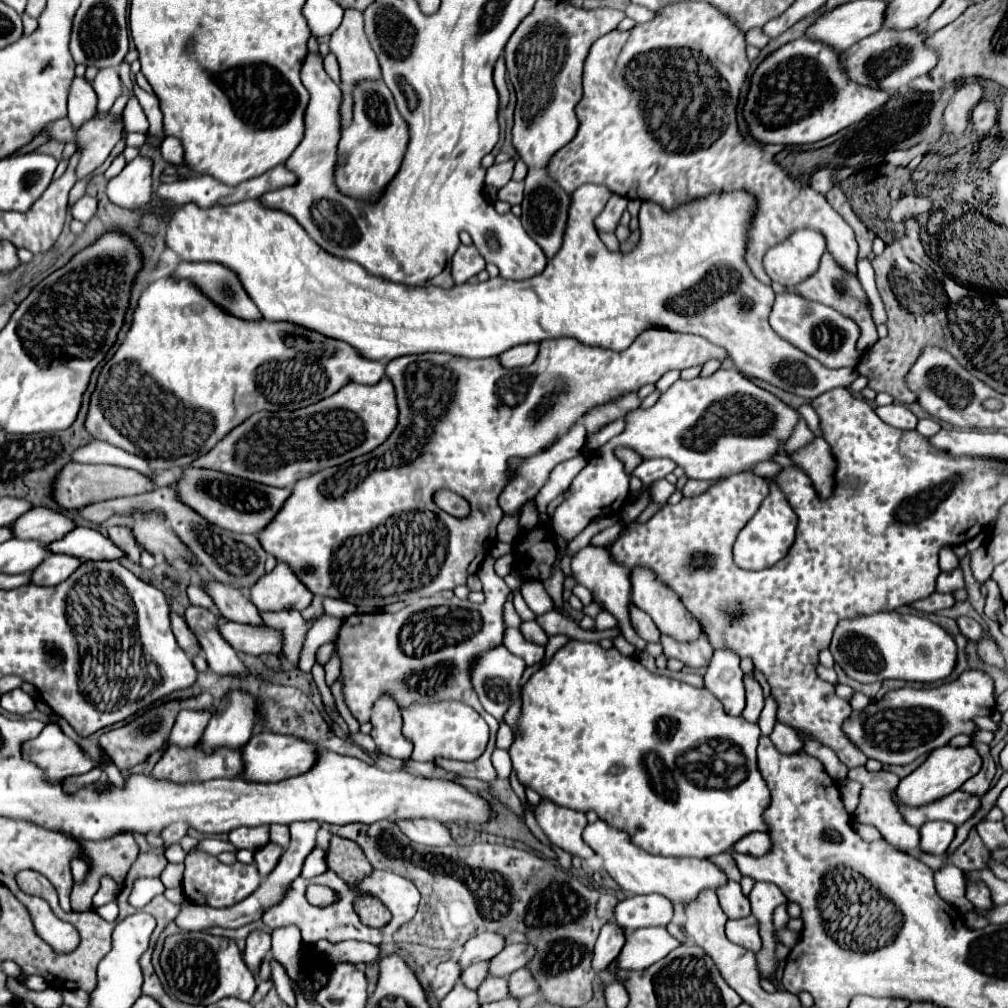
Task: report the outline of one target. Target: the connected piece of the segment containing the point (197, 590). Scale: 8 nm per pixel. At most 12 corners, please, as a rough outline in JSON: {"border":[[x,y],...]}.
{"border":[[199,581],[189,583],[187,597],[193,605],[213,609],[211,595]]}

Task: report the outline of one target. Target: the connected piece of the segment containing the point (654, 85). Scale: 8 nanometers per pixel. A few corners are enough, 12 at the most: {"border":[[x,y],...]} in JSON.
{"border":[[673,3],[585,61],[547,175],[665,211],[753,193],[745,263],[805,227],[855,273],[851,225],[735,109],[743,31]]}

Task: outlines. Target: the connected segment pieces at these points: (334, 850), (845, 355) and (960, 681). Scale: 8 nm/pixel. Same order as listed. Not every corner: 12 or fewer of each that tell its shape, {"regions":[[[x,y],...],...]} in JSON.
{"regions":[[[329,839],[327,867],[349,885],[373,873],[363,849]],[[777,295],[769,323],[829,369],[857,367],[859,327],[823,303]],[[993,677],[903,687],[843,723],[867,757],[907,765],[973,737]]]}

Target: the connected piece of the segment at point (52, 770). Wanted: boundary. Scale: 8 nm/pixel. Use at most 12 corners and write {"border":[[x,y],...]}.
{"border":[[55,723],[23,745],[51,781],[95,763]]}

